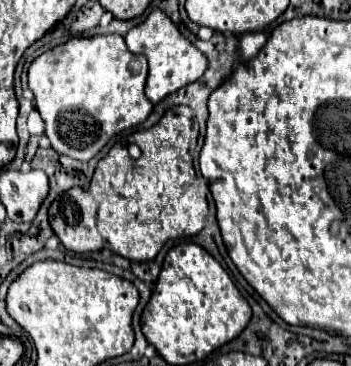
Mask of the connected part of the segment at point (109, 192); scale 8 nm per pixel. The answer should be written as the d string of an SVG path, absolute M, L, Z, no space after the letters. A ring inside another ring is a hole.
M175 105L165 111L161 121L151 129L135 131L133 135L117 141L107 157L97 163L95 175L87 189L91 197L91 205L95 205L95 219L99 221L99 233L103 233L103 241L107 241L107 249L113 253L131 259L131 261L151 261L159 249L169 239L191 237L203 229L203 221L207 215L207 181L201 177L197 169L199 157L199 125L195 113L187 105ZM135 143L141 147L143 155L133 161L127 153L127 145Z

